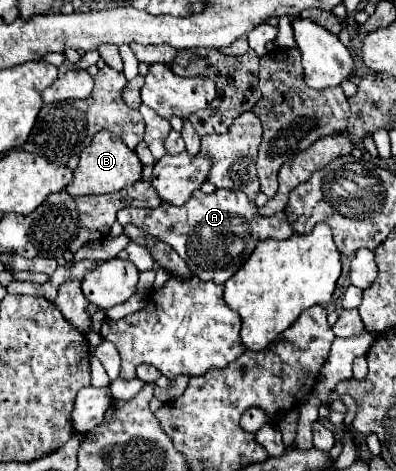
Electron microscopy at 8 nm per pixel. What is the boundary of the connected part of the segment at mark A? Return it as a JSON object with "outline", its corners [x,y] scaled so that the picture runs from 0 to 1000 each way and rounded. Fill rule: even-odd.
{"outline":[[[543,401],[533,414],[492,406],[457,439],[422,431],[407,431],[396,444],[316,439],[295,452],[295,469],[306,478],[341,478],[366,495],[427,516],[503,592],[543,597],[553,605],[563,605],[629,550],[659,512],[730,507],[745,495],[715,448],[689,461],[659,461],[649,439],[624,427],[619,410],[593,401]],[[497,546],[518,550],[523,563],[497,563]]]}

